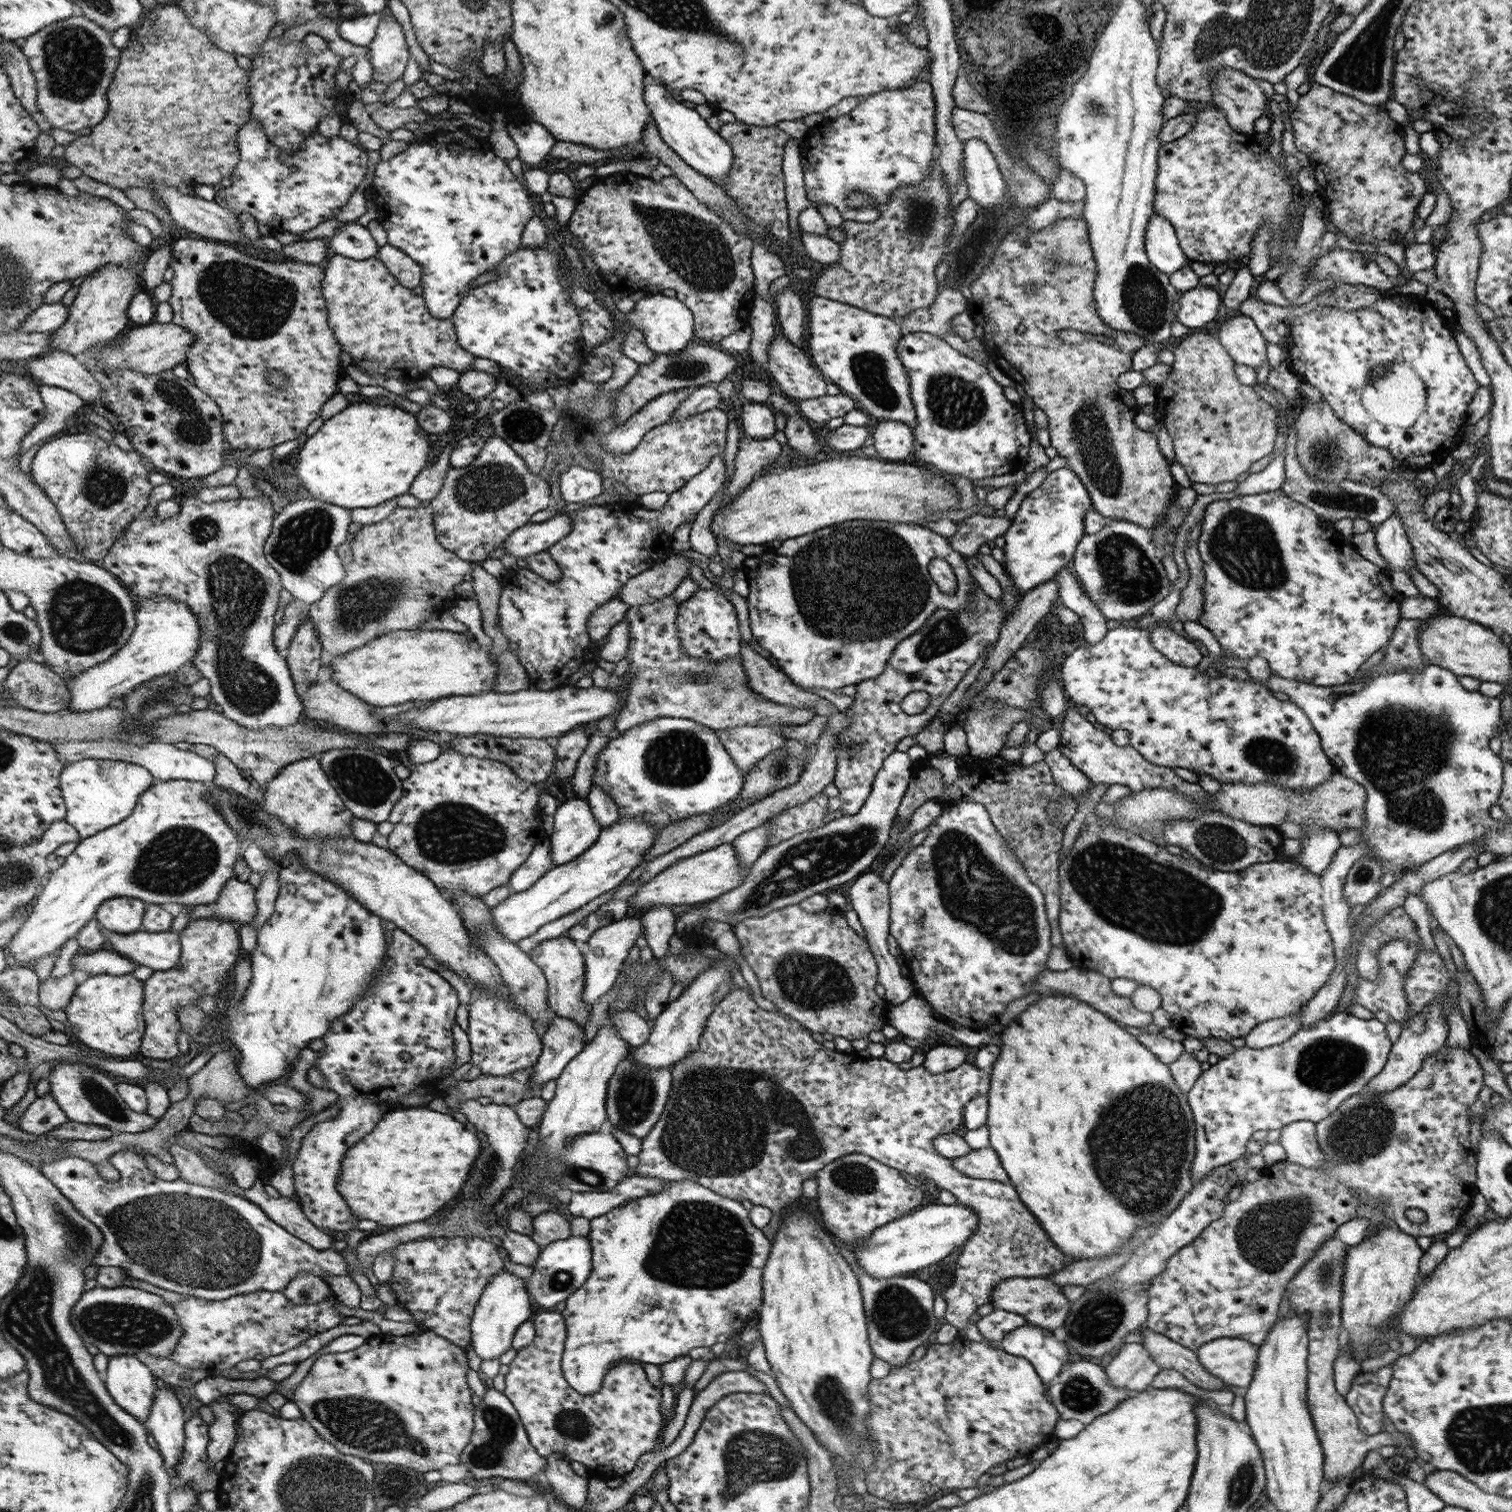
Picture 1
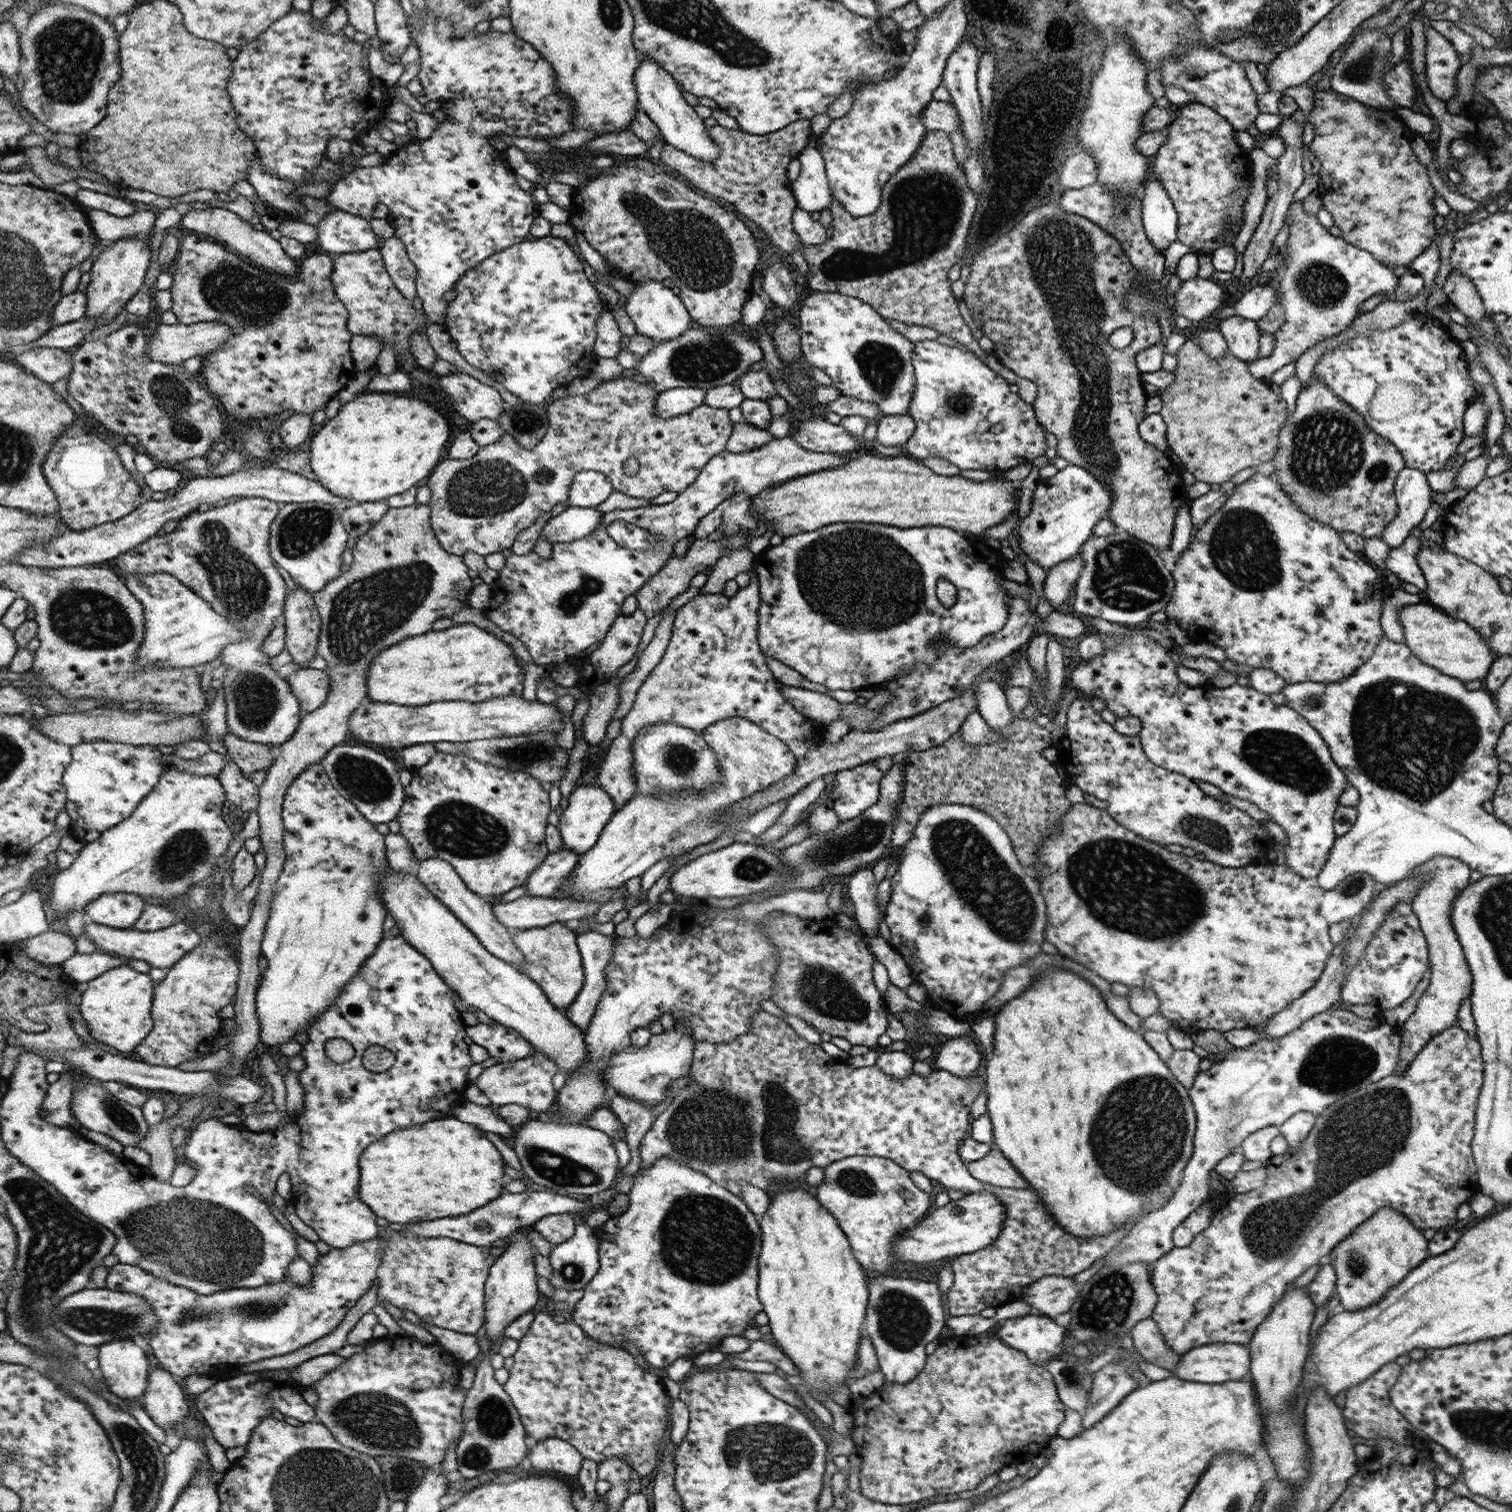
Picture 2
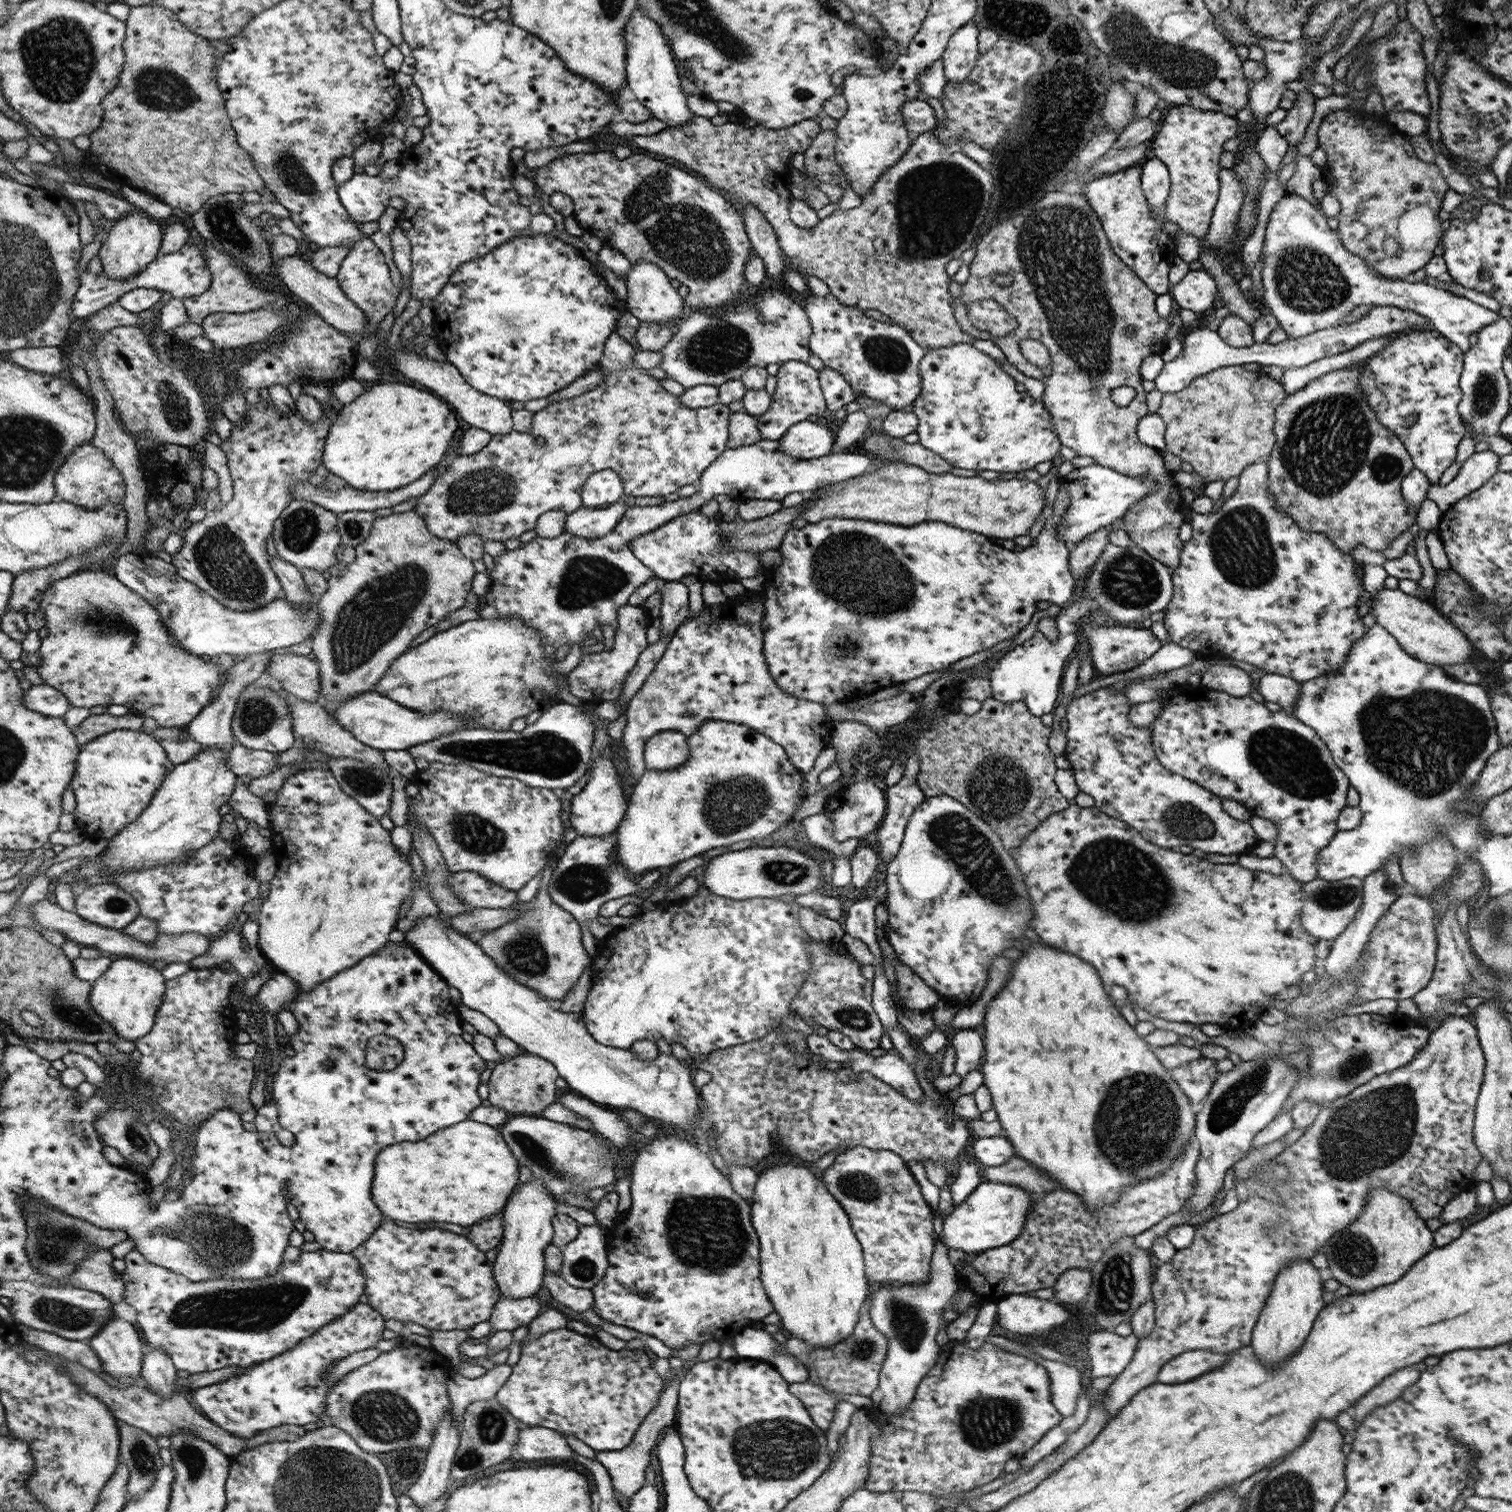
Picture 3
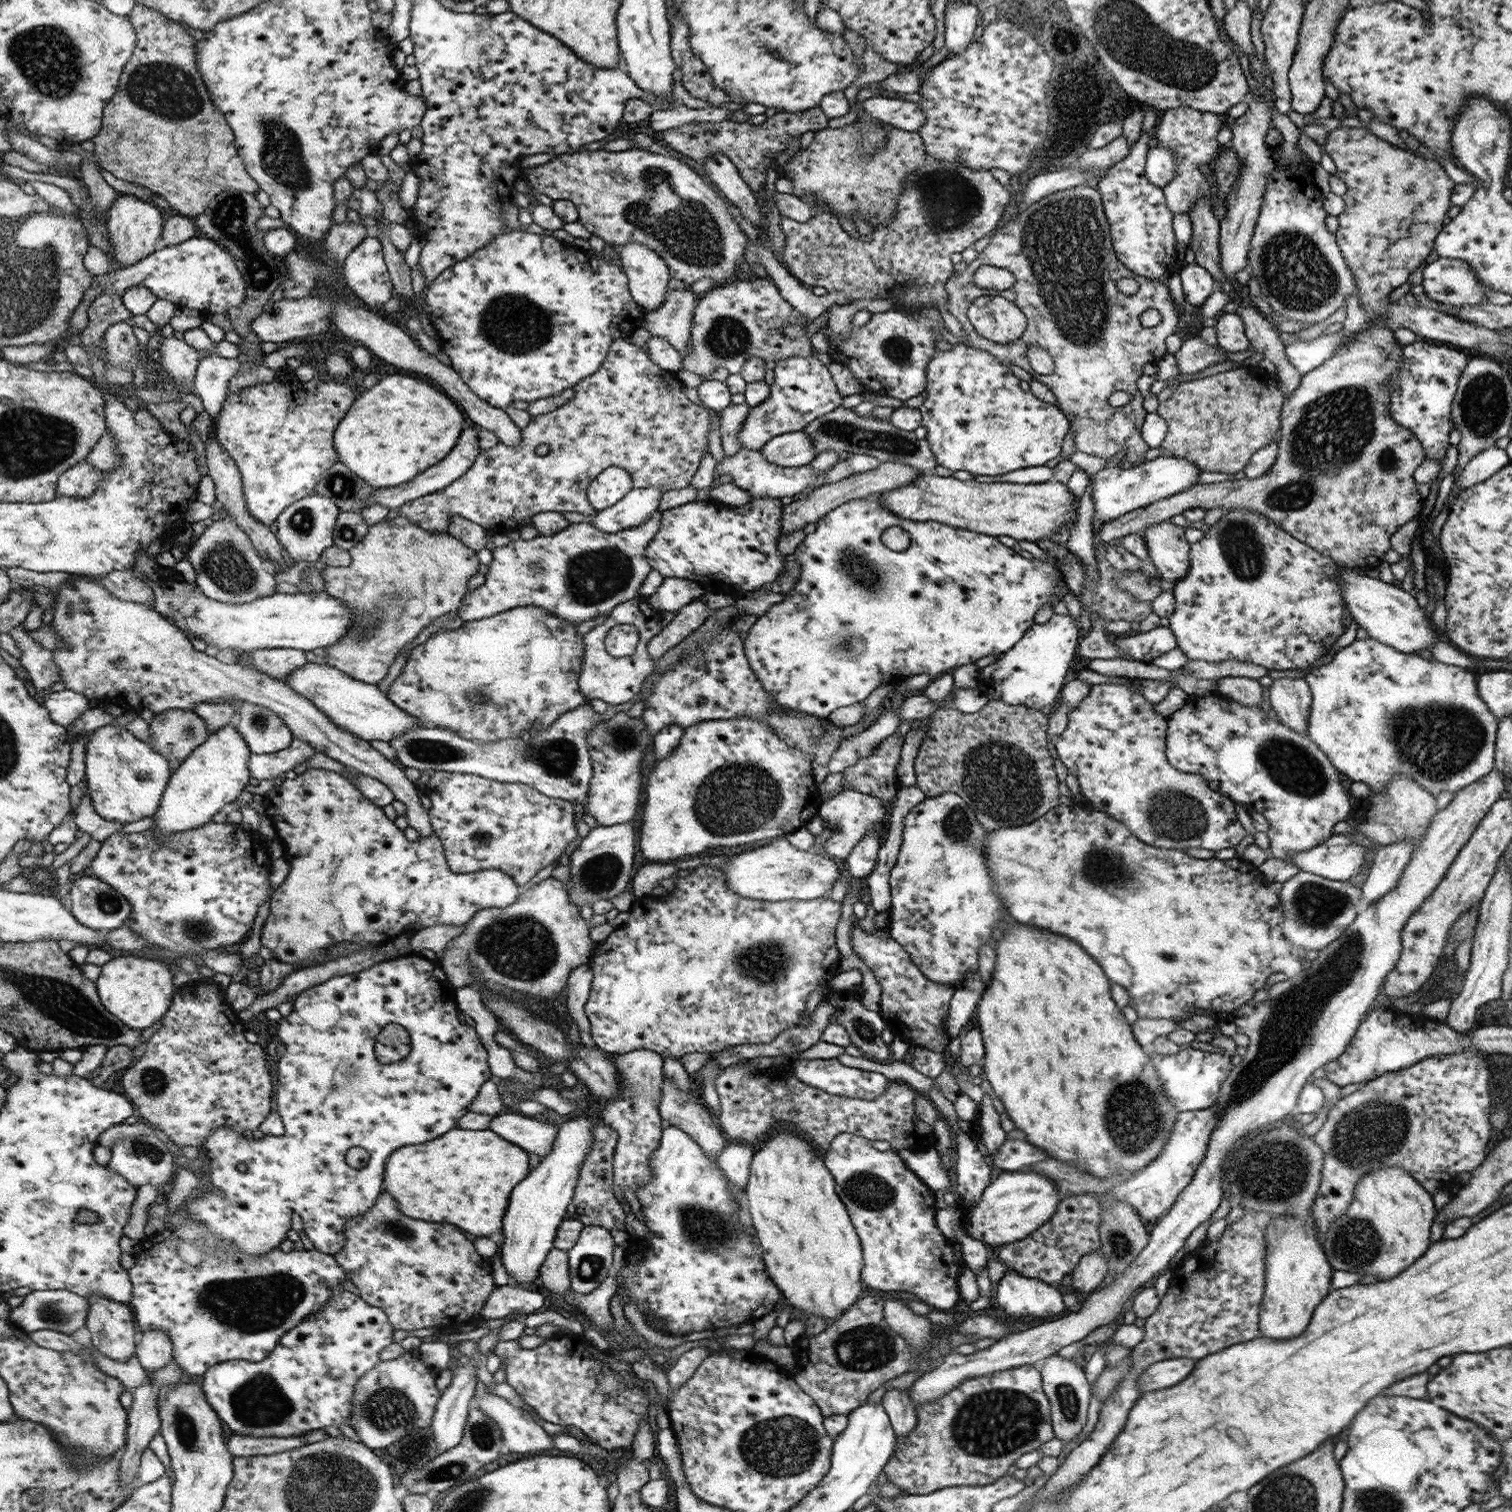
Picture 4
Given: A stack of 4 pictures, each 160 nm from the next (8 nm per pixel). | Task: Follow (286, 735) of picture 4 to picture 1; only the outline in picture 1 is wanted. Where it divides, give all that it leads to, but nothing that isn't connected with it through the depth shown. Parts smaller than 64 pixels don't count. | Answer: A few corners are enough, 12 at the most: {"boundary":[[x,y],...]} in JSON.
{"boundary":[[268,496],[135,518],[103,567],[193,610],[189,666],[250,730],[302,714],[274,645]]}

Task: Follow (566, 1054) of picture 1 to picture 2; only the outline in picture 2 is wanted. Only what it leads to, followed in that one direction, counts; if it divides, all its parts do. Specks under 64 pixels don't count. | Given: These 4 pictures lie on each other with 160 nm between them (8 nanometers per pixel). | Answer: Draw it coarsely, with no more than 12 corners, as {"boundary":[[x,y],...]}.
{"boundary":[[578,935],[584,987],[564,1014],[586,1034],[620,936]]}

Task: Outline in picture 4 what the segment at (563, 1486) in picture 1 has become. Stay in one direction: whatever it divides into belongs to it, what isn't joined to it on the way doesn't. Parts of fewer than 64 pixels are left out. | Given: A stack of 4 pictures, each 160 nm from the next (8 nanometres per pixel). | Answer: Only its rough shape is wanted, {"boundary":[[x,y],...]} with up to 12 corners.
{"boundary":[[476,1379],[474,1407],[501,1427],[508,1450],[536,1456],[555,1447],[528,1411]]}

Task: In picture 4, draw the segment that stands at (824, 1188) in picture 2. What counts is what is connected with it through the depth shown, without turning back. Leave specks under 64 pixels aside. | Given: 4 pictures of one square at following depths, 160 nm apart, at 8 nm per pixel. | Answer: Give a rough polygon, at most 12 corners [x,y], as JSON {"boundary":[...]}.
{"boundary":[[852,1133],[825,1153],[868,1289],[962,1300],[934,1189]]}

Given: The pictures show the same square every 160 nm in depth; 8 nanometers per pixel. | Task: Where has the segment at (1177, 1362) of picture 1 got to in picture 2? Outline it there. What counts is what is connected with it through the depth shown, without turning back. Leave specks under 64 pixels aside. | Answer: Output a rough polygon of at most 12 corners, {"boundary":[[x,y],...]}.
{"boundary":[[1152,1317],[1131,1328],[1144,1360],[1174,1370],[1181,1355],[1166,1346]]}

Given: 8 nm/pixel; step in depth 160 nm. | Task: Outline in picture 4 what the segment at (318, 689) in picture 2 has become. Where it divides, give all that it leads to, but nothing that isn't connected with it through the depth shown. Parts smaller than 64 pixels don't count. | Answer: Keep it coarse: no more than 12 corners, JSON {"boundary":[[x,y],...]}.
{"boundary":[[303,650],[252,652],[253,669],[284,680],[304,663]]}

